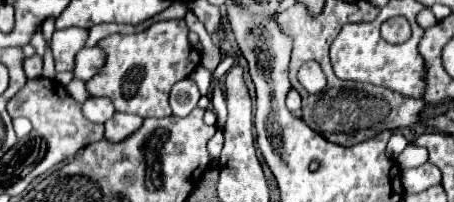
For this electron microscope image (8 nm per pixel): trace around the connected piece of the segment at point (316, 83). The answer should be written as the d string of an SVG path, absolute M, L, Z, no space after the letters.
M314 60L305 62L301 66L301 70L299 70L299 82L301 82L301 86L309 94L319 94L327 86L327 80L325 80L325 74L323 74L321 66Z

